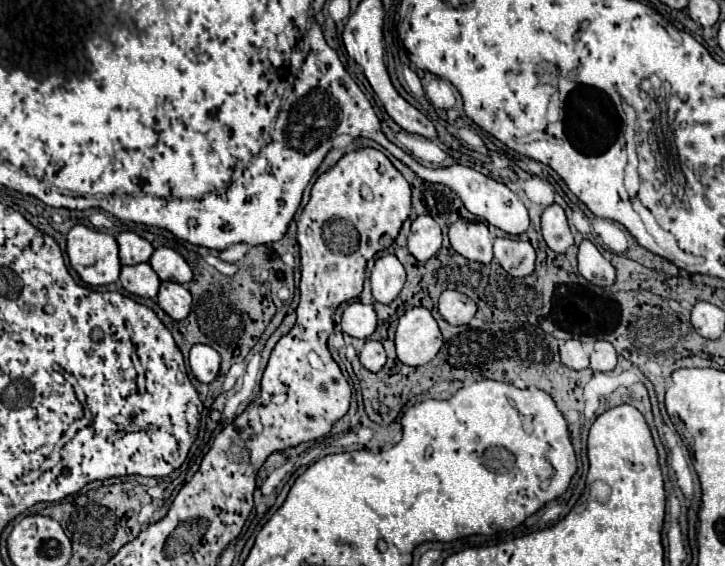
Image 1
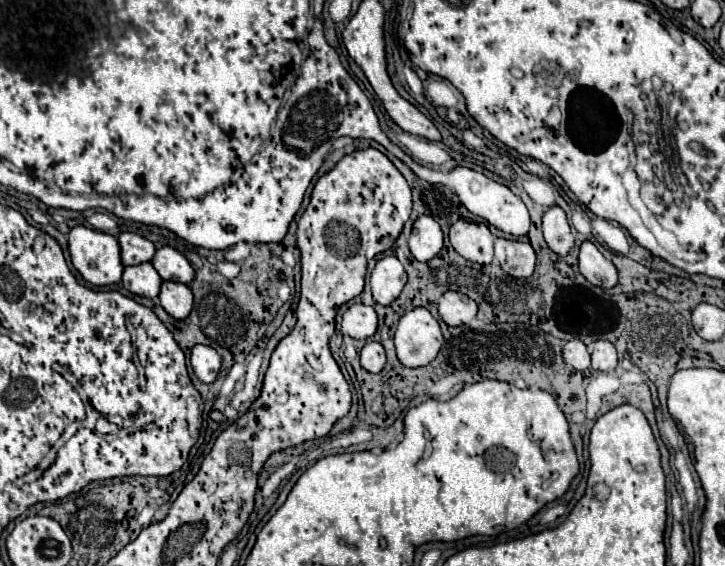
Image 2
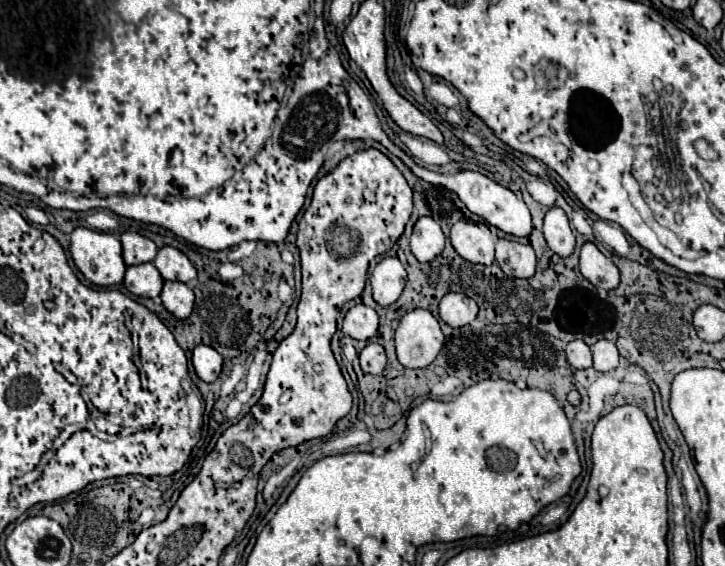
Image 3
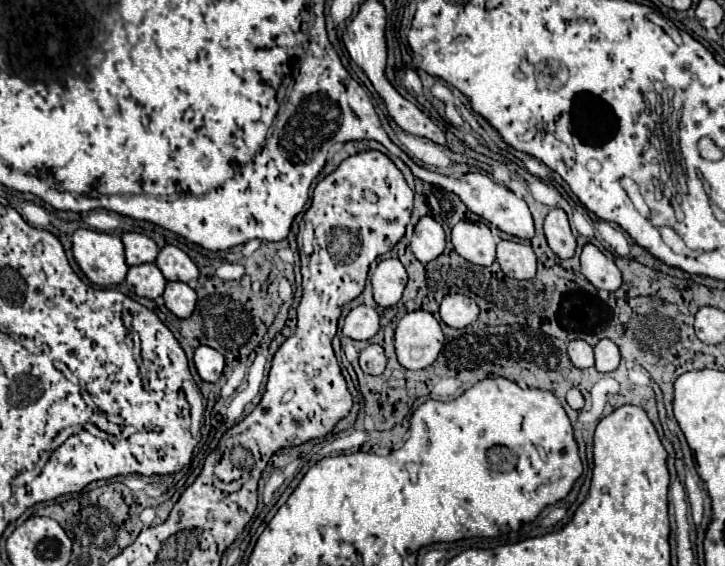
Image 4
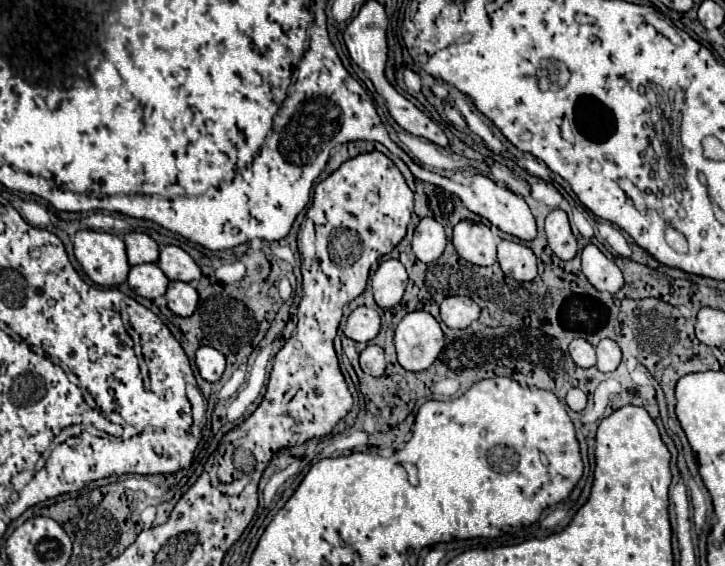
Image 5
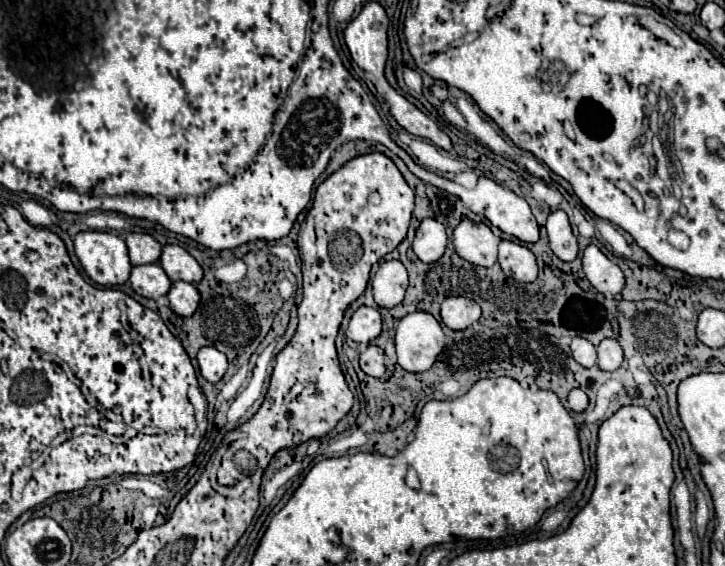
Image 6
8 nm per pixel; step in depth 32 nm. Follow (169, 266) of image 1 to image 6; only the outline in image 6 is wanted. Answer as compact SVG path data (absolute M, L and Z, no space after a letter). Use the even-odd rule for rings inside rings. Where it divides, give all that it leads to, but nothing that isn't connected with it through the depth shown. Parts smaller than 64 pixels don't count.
M164 246L158 262L170 280L184 280L184 282L202 280L204 272L200 264L180 246Z

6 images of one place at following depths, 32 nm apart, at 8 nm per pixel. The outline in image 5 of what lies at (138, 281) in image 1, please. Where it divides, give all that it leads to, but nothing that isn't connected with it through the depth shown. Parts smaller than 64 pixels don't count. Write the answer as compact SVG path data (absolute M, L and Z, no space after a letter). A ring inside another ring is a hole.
M138 264L138 266L130 268L128 286L138 296L156 300L158 296L162 296L166 292L168 278L158 268L158 264Z

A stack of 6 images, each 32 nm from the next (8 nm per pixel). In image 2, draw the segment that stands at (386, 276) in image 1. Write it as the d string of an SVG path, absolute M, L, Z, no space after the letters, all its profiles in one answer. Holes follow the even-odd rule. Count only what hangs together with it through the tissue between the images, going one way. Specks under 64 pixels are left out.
M384 256L370 274L372 296L378 304L392 304L406 284L406 270L396 256Z

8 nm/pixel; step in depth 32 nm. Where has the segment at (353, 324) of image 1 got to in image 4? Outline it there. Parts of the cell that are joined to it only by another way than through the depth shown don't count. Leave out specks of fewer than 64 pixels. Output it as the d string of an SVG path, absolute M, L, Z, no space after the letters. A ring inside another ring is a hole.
M356 306L350 310L350 314L344 320L342 334L350 336L352 340L370 340L380 328L380 318L374 308L368 306Z

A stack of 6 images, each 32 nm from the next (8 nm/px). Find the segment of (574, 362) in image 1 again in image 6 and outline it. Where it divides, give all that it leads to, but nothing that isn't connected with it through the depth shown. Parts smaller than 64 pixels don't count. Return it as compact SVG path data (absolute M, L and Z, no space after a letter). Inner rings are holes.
M574 338L572 344L570 344L570 350L572 350L572 356L574 360L584 366L584 368L590 368L590 366L596 366L596 348L592 342L588 342L586 338Z

